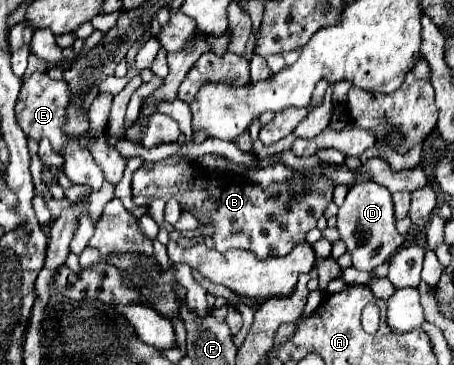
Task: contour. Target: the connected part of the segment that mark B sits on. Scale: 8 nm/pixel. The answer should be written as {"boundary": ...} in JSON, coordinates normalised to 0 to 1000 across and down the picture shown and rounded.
{"boundary":[[[359,438],[315,449],[293,477],[293,553],[302,564],[324,564],[333,548],[385,542],[399,570],[421,575],[438,608],[465,603],[474,619],[474,679],[487,690],[504,685],[548,685],[566,707],[628,701],[645,674],[672,663],[672,647],[694,625],[703,592],[725,564],[733,542],[733,499],[707,493],[676,532],[637,532],[632,510],[601,504],[588,521],[535,493],[522,477],[443,466],[412,438]]]}

